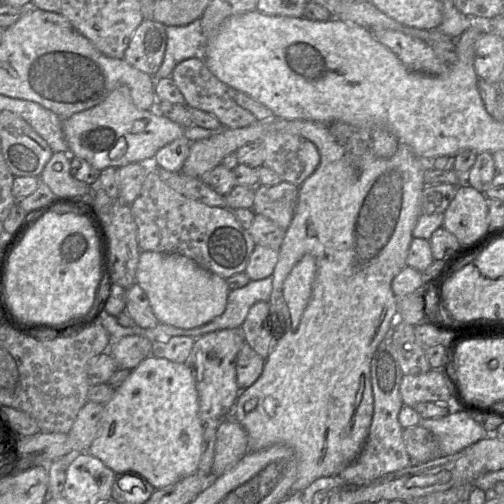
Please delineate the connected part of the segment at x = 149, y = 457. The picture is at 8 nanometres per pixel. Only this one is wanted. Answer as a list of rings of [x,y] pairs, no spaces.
[[[149,355],[131,370],[112,399],[104,405],[100,428],[88,452],[115,474],[137,473],[157,490],[173,485],[198,470],[203,432],[204,424],[199,417],[198,393],[191,368],[186,363]]]

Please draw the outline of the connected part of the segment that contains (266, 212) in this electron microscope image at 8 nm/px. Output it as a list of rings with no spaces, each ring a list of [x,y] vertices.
[[[281,182],[274,186],[257,185],[254,189],[252,211],[286,230],[295,212],[299,186]]]

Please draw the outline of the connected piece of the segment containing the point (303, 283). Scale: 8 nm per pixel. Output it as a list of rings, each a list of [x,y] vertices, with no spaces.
[[[305,254],[284,280],[282,292],[290,313],[290,324],[287,325],[287,331],[298,326],[312,292],[315,275],[315,258],[310,254]]]

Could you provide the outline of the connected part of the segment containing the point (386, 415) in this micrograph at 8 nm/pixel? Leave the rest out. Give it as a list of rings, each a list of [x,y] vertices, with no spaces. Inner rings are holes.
[[[390,334],[381,341],[372,357],[370,375],[374,408],[369,434],[356,460],[337,475],[344,481],[356,485],[363,485],[412,463],[403,442],[403,428],[398,420],[399,412],[404,405],[400,395],[403,374],[390,341]]]

